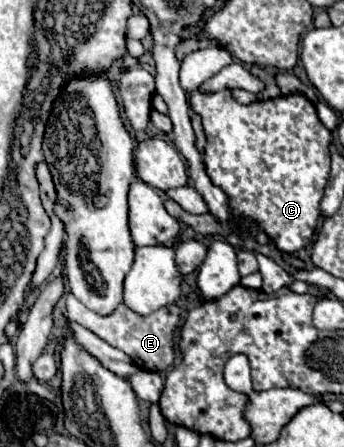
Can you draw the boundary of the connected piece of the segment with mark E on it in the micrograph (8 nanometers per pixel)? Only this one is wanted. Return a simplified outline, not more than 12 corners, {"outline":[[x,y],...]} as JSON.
{"outline":[[71,293],[67,319],[131,357],[139,369],[167,371],[181,309],[137,315],[89,311]]}

